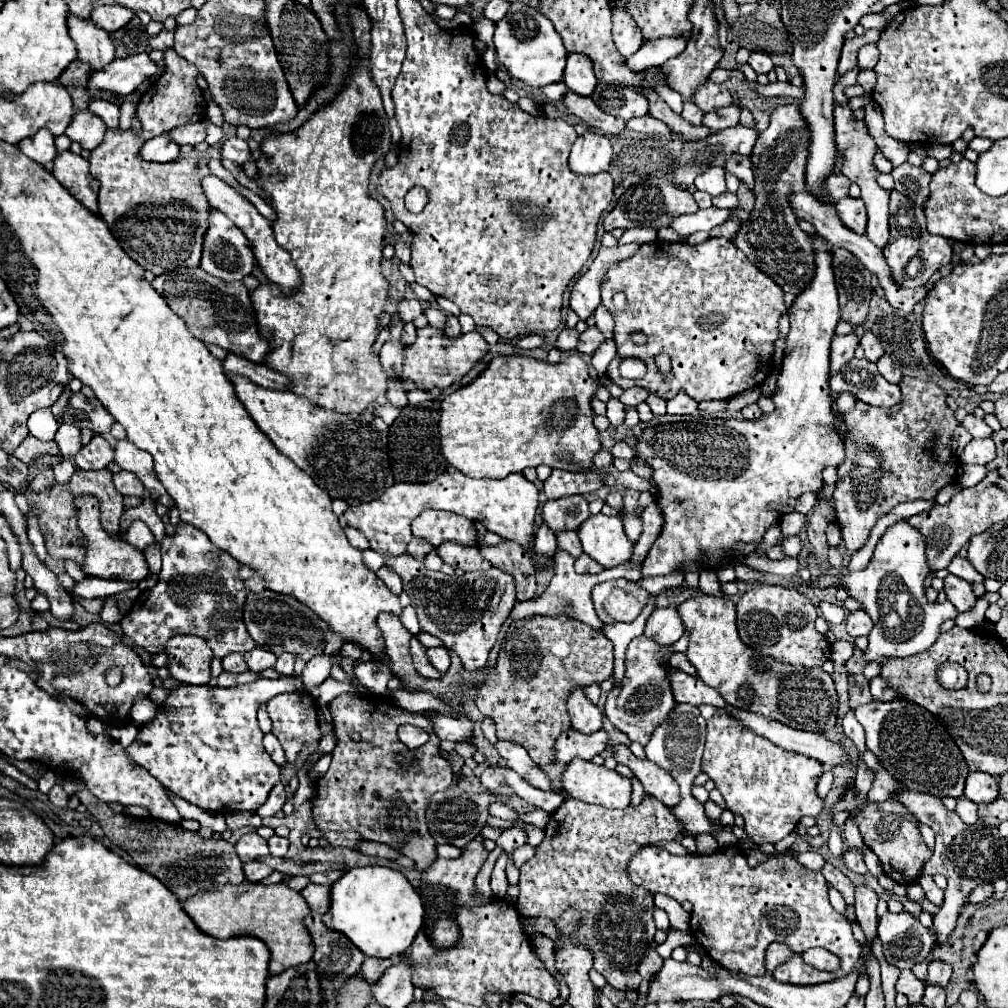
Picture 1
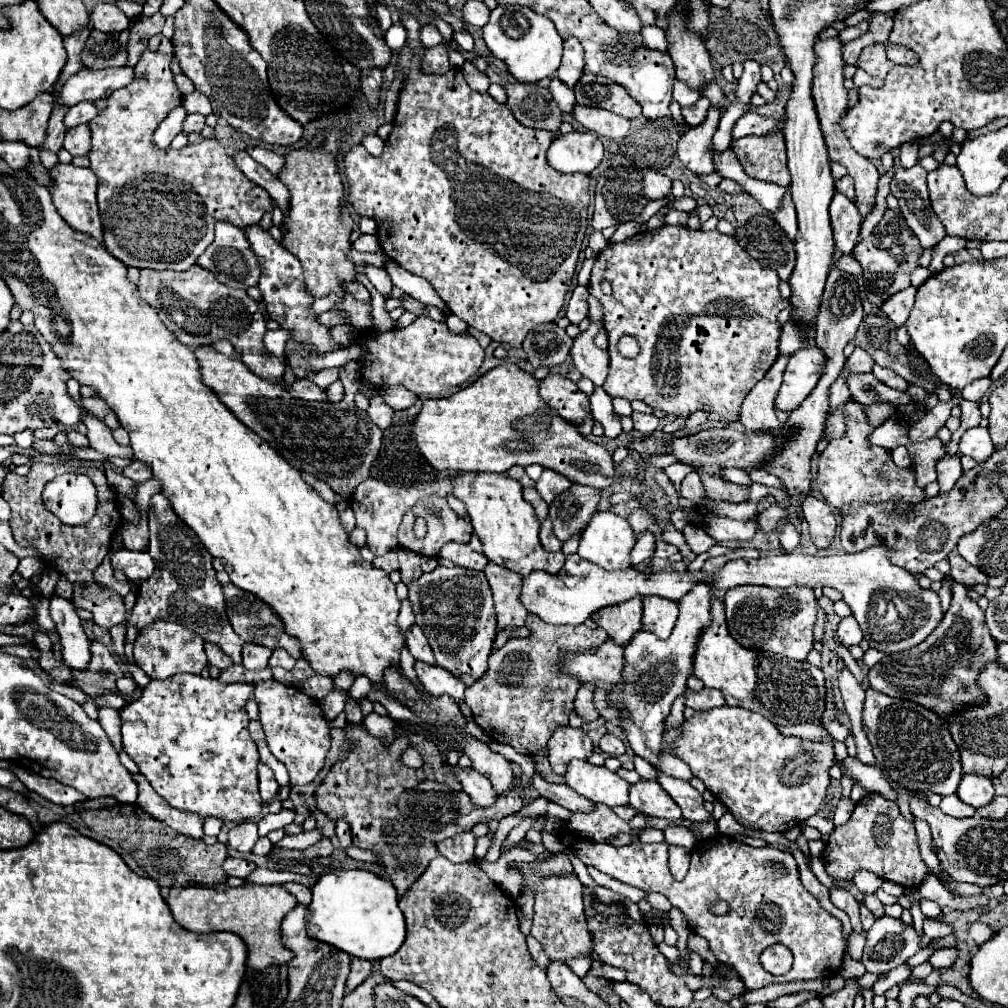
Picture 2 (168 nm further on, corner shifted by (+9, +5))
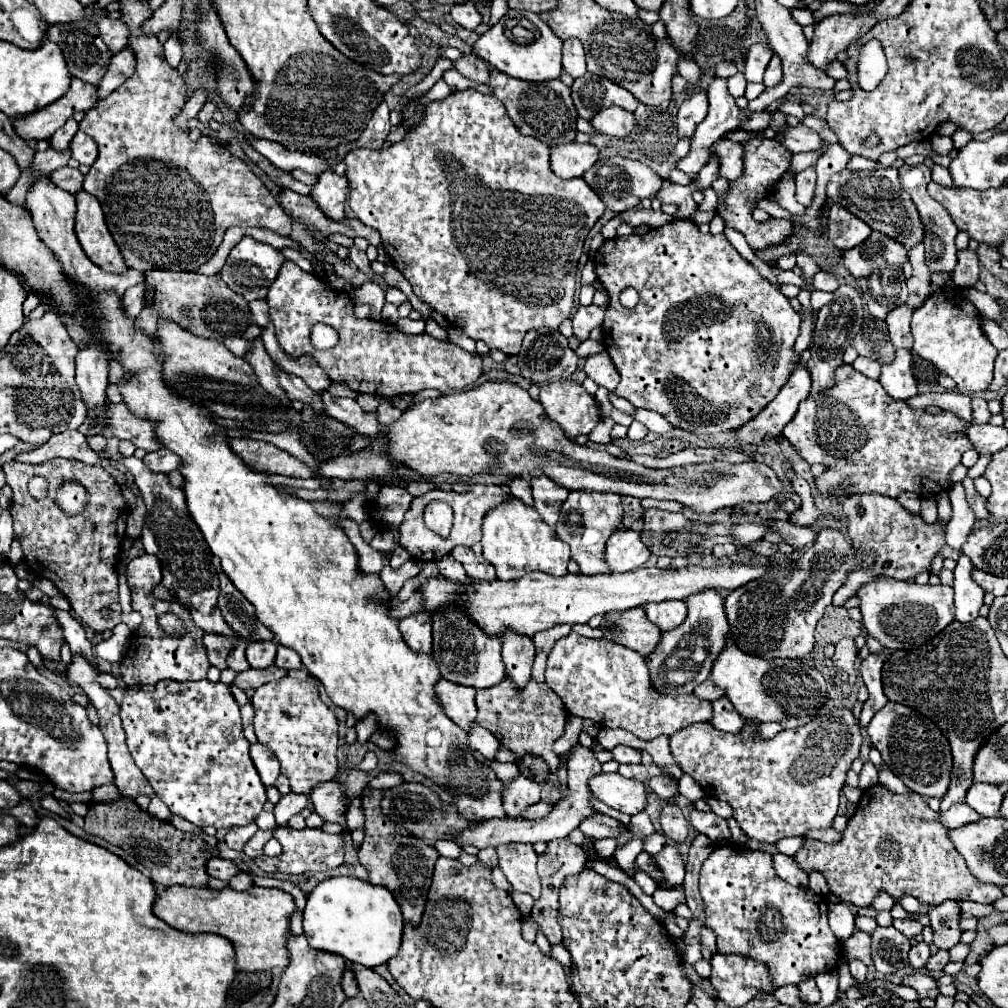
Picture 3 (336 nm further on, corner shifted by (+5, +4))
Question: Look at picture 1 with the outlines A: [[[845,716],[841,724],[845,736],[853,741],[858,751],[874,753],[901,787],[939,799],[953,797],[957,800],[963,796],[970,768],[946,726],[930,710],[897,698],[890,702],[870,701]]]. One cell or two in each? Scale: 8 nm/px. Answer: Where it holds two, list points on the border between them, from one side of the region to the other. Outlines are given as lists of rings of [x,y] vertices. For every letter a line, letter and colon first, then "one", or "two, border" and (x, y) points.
A: two, border (853, 710), (855, 719), (864, 731), (864, 744), (867, 749)

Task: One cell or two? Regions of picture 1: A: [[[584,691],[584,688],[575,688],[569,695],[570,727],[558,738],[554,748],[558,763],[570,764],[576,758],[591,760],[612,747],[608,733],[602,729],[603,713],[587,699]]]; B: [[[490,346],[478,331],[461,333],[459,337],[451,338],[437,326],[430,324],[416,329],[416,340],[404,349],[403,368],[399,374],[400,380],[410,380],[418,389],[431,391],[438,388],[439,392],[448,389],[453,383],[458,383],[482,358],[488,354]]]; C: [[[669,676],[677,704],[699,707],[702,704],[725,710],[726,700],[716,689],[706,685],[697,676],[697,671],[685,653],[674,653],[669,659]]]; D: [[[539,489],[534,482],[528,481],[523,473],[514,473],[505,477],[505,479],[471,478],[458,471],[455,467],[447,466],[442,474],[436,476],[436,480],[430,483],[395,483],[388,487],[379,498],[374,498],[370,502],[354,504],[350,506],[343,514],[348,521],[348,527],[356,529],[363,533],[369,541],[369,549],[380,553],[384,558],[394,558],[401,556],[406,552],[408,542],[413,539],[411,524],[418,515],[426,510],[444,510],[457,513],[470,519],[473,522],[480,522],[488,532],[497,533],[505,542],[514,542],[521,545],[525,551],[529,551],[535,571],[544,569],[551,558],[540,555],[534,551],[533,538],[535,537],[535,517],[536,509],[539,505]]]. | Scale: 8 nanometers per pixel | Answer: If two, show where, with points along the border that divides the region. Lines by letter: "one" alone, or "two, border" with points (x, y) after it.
A: two, border (569, 728), (587, 734), (601, 729)
B: one
C: two, border (670, 667), (678, 668), (696, 676)
D: one

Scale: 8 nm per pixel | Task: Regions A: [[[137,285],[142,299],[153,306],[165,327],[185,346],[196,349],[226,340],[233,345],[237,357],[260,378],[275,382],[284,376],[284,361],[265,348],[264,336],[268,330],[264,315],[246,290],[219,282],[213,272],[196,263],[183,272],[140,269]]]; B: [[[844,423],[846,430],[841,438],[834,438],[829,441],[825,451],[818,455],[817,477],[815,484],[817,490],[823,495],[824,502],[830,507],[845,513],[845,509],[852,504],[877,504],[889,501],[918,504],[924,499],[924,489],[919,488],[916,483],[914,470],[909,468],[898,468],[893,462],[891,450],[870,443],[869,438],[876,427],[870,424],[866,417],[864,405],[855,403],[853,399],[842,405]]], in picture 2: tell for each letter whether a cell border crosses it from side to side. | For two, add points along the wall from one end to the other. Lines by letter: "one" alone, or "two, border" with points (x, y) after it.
A: one
B: one

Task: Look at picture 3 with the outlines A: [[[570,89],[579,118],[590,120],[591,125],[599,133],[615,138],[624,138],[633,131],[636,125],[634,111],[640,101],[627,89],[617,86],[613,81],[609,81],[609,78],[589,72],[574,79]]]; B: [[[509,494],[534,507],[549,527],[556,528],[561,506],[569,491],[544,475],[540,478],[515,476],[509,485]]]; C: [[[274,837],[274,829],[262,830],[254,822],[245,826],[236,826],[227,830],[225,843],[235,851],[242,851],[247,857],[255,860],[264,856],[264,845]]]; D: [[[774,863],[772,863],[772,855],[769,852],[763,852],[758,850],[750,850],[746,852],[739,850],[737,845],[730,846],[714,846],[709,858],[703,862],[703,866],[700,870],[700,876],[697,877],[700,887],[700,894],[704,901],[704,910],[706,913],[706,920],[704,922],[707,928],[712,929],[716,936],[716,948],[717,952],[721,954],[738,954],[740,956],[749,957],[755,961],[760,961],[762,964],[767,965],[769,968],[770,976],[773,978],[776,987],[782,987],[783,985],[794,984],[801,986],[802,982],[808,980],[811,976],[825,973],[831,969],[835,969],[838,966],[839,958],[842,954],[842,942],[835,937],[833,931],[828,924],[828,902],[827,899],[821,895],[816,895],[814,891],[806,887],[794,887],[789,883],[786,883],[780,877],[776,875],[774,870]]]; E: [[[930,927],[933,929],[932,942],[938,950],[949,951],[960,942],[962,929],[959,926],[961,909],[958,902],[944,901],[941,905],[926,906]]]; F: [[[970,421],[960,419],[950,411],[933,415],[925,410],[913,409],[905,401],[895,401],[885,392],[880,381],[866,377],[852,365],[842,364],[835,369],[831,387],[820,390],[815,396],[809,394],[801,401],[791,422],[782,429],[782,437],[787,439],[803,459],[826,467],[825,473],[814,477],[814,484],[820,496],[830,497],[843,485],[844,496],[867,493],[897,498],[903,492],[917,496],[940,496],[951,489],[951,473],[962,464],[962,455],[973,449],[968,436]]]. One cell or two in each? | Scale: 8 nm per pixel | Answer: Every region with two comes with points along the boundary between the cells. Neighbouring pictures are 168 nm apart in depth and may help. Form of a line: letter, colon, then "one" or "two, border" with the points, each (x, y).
A: two, border (633, 112), (617, 105), (611, 105), (602, 108), (590, 120)
B: two, border (529, 477), (533, 499), (532, 505)
C: two, border (258, 828), (243, 845), (242, 850)
D: one
E: one
F: one

